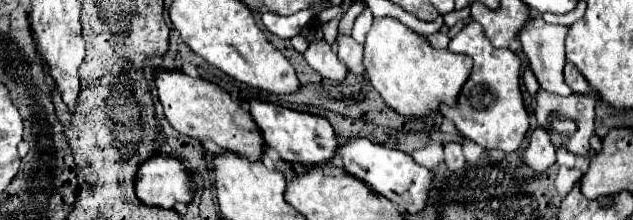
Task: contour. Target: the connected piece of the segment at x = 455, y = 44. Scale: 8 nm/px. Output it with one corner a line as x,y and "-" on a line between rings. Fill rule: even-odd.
471,21
463,25
463,29
449,41
449,49
453,53
467,53
473,57
473,71
463,85
457,103
447,105
441,103
441,115
455,123
457,131
471,139
473,143
485,149
503,149
507,153
517,151
527,129
529,129
529,115
523,105
519,73
521,73
521,59
509,49
491,47
489,39
483,35
479,23

